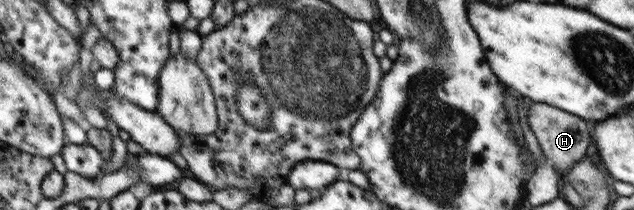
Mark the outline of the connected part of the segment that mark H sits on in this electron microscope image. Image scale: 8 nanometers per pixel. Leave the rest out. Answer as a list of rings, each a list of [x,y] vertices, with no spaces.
[[[532,102],[528,110],[528,124],[530,124],[530,129],[538,139],[547,161],[559,172],[562,178],[588,152],[588,147],[591,144],[591,133],[588,132],[586,119],[576,117],[545,103]]]

